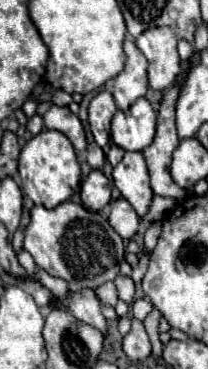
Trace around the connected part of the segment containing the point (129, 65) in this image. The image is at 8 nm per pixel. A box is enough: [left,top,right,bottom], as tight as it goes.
[112,37,148,111]

